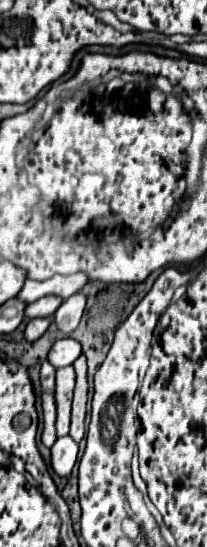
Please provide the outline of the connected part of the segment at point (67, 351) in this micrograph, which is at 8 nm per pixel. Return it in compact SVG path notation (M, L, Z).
M64 337L64 339L58 339L58 341L52 345L52 349L50 349L50 353L48 353L48 361L50 361L56 369L60 369L60 367L72 365L72 363L78 359L80 353L82 353L80 343L78 343L76 339Z

